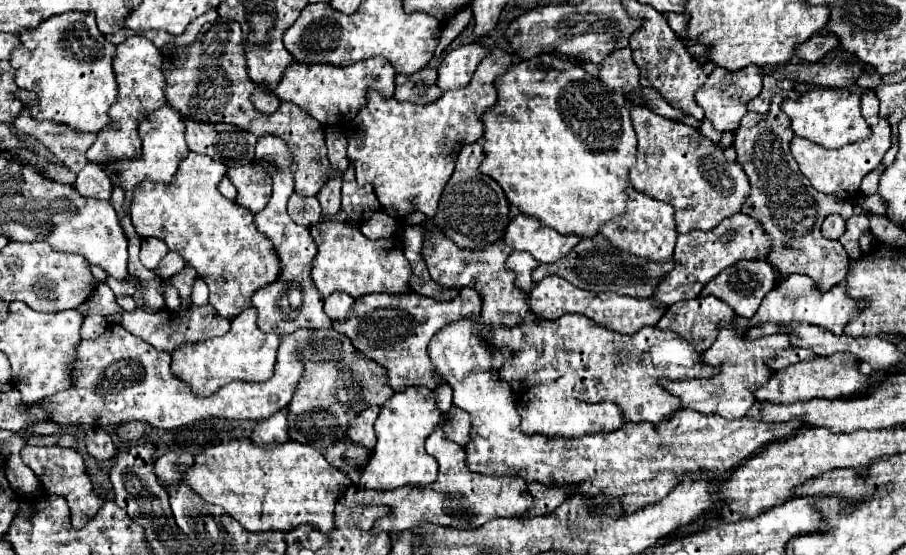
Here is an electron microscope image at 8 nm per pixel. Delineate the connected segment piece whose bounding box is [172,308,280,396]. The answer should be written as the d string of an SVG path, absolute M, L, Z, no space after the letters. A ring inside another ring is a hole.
M246 308L232 320L230 330L220 338L210 338L196 344L186 344L172 354L172 372L180 376L198 396L210 396L232 380L266 382L274 372L276 350L280 336L274 332L262 332L256 322L256 308Z

